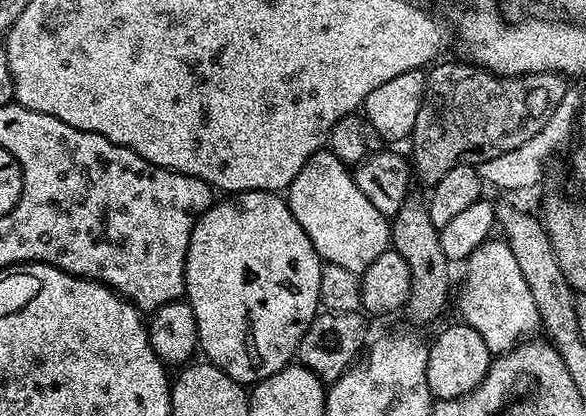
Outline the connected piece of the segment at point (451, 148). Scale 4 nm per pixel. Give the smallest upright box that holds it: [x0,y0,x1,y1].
[410,60,570,188]

